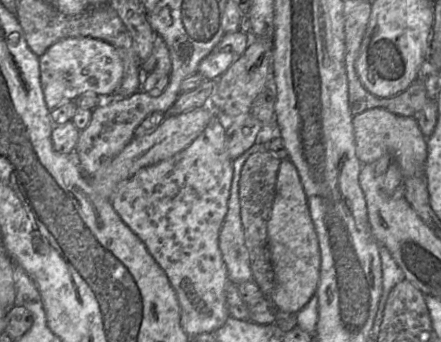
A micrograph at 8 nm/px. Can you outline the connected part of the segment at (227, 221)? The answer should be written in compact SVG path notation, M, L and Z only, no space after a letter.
M254 144L244 154L233 160L233 179L228 211L219 232L219 248L227 268L228 277L237 285L253 279L240 216L240 174L243 165L252 154L266 150L269 150L267 144Z

